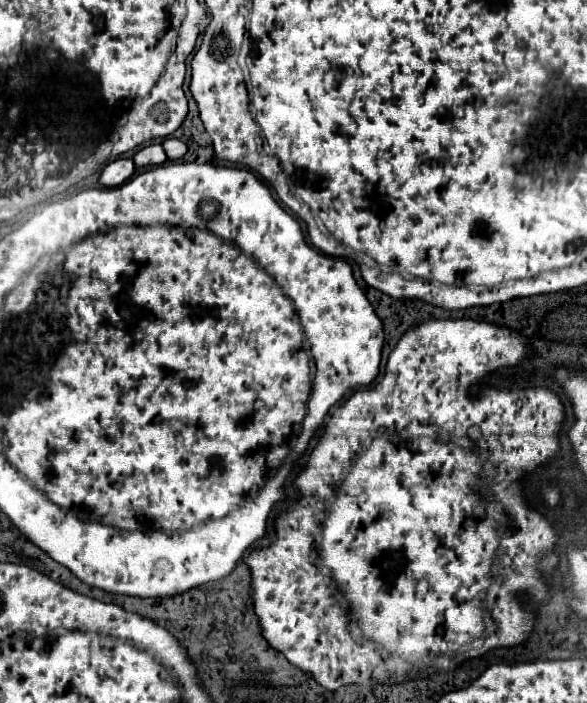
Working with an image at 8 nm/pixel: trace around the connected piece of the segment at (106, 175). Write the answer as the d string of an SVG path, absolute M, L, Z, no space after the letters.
M117 158L117 160L113 160L113 162L109 162L105 166L105 170L99 176L99 182L103 186L107 186L107 188L121 186L125 180L131 178L133 172L135 172L133 160L129 160L129 158Z

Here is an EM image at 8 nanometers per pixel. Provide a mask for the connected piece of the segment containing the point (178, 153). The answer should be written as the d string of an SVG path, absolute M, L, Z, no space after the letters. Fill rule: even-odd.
M167 138L161 146L163 146L163 150L165 150L165 154L167 154L169 160L179 160L187 152L185 142L181 142L177 138Z

